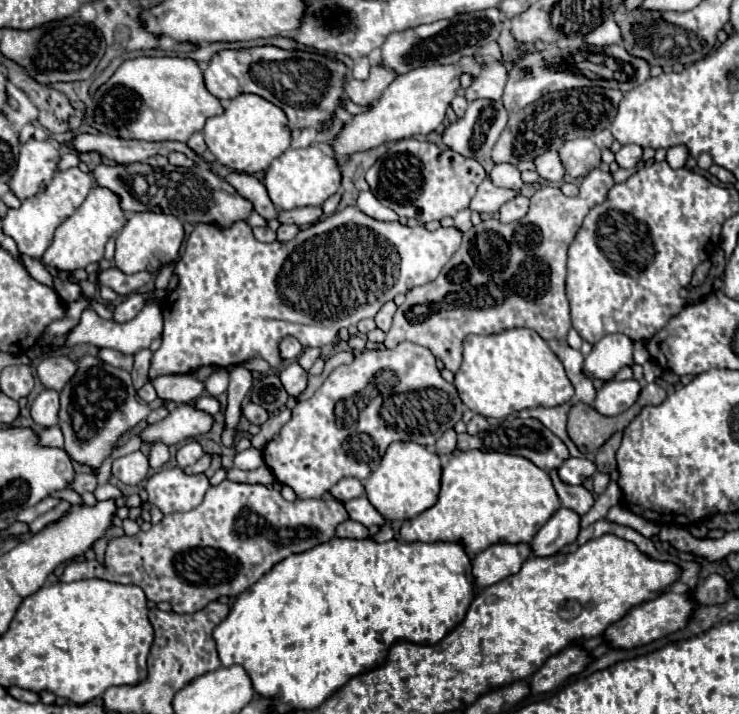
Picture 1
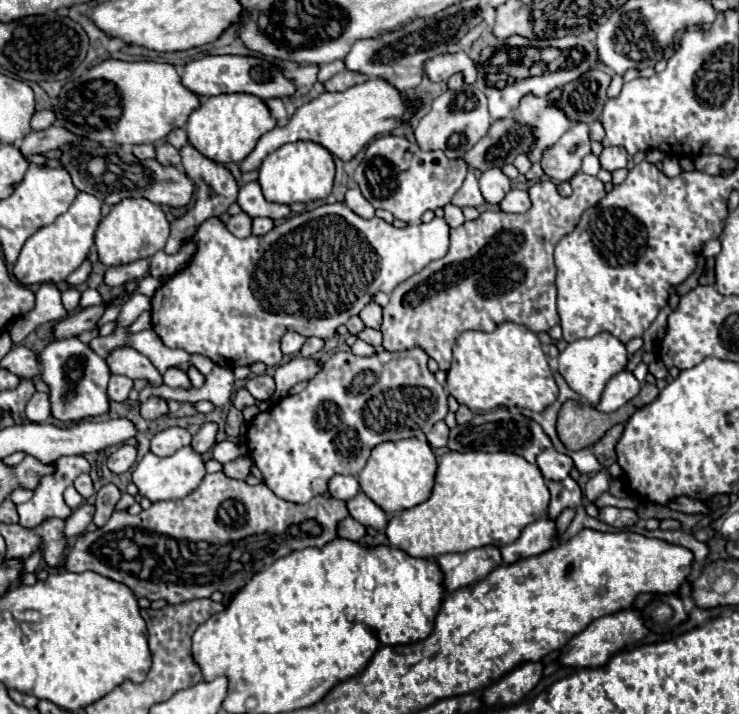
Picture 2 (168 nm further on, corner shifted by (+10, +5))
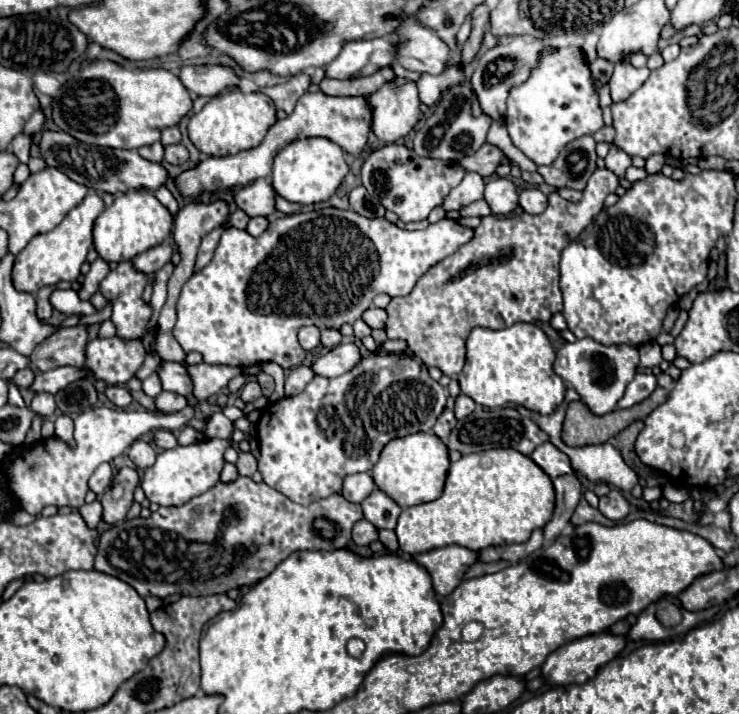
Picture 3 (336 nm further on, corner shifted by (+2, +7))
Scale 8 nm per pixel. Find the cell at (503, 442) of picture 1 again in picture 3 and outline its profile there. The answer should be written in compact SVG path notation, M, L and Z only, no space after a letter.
M476 406L476 410L464 418L458 420L456 428L450 432L448 438L448 448L458 450L460 454L472 454L472 452L482 452L482 450L492 450L492 448L512 448L518 450L526 456L532 454L532 450L548 440L548 434L544 434L536 422L530 418L524 418L516 408L482 408Z

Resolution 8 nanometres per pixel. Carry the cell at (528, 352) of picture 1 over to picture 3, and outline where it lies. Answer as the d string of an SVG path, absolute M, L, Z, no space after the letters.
M518 322L504 330L474 328L466 340L464 370L458 374L460 390L486 408L512 402L540 414L552 414L566 394L564 380L552 370L554 360L556 352L550 340L536 324Z

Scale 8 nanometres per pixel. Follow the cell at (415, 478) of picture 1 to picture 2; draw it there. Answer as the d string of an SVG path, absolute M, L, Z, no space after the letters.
M408 438L408 440L398 440L398 442L382 442L378 444L364 470L358 474L358 482L362 492L384 512L402 512L408 508L414 508L422 502L428 500L432 486L434 486L434 474L436 474L436 456L428 442L422 442L418 438Z

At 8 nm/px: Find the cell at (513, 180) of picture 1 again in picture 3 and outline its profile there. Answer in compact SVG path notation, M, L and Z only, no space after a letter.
M492 178L486 184L486 202L494 214L510 214L518 206L516 186L508 178Z

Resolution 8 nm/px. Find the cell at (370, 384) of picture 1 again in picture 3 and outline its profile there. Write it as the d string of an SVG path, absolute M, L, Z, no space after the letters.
M388 354L388 356L364 356L360 362L336 378L314 376L304 392L282 398L270 404L258 424L256 438L260 444L258 472L264 482L298 504L312 504L330 494L342 490L342 480L348 474L370 472L378 460L380 450L394 438L402 438L416 432L432 432L436 418L446 408L446 390L430 378L428 368L412 354Z

